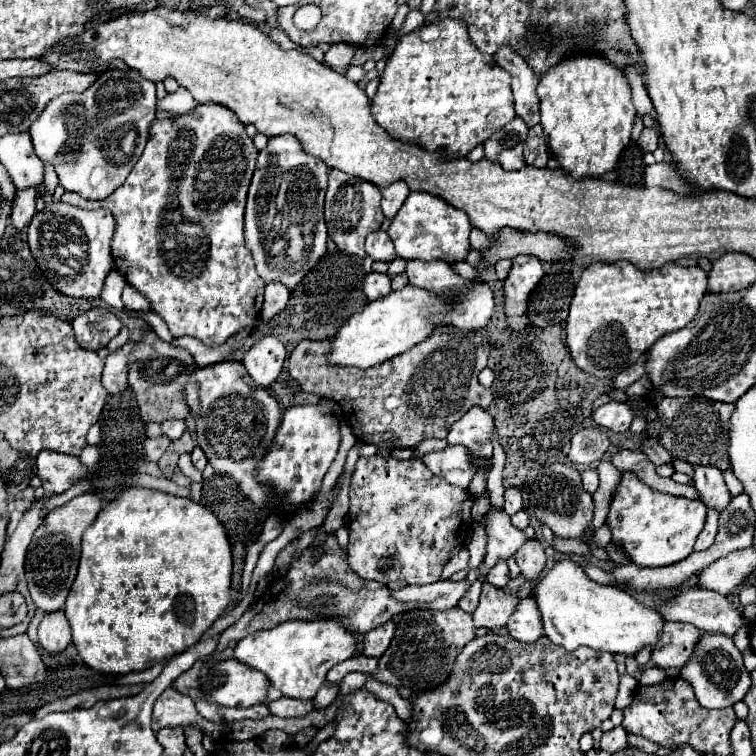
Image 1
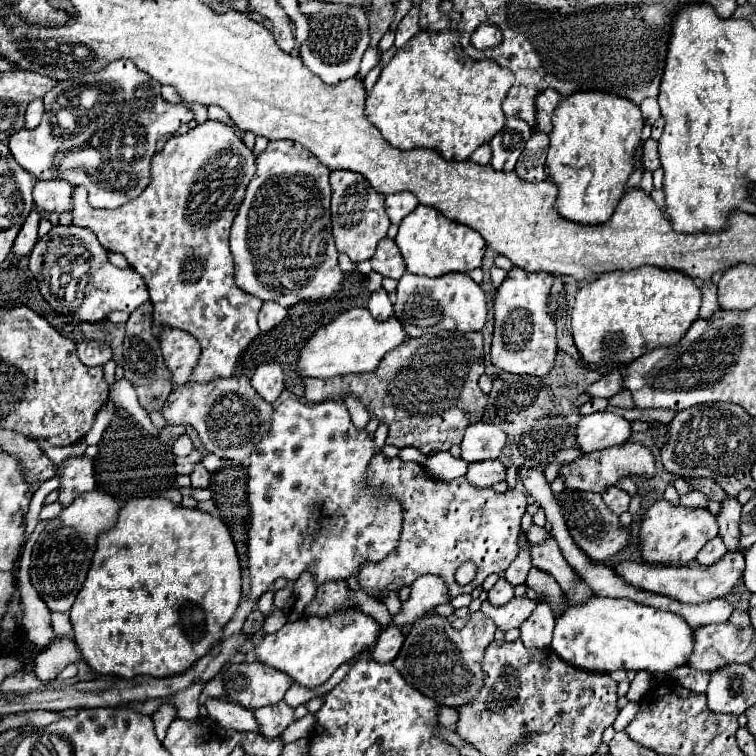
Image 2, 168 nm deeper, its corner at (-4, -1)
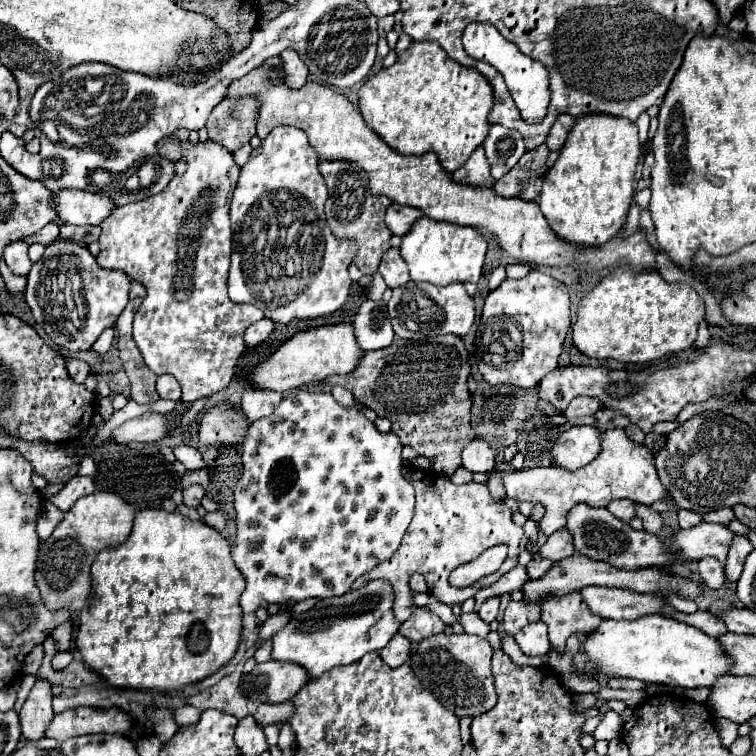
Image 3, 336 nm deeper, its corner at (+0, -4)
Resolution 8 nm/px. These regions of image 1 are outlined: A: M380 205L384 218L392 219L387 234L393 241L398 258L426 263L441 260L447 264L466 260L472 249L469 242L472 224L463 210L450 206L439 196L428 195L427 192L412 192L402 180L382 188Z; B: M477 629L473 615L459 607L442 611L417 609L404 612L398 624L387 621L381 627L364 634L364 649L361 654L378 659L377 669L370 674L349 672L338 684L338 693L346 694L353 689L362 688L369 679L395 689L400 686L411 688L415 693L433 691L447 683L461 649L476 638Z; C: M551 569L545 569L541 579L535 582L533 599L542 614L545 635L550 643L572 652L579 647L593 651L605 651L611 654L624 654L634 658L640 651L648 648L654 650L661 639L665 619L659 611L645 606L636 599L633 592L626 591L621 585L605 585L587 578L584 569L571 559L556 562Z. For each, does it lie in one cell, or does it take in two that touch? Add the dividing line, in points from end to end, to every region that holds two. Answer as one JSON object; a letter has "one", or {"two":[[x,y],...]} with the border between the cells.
{"A":{"two":[[411,191],[399,210],[391,218]]},"B":{"two":[[396,624],[386,649],[377,658]]},"C":"one"}

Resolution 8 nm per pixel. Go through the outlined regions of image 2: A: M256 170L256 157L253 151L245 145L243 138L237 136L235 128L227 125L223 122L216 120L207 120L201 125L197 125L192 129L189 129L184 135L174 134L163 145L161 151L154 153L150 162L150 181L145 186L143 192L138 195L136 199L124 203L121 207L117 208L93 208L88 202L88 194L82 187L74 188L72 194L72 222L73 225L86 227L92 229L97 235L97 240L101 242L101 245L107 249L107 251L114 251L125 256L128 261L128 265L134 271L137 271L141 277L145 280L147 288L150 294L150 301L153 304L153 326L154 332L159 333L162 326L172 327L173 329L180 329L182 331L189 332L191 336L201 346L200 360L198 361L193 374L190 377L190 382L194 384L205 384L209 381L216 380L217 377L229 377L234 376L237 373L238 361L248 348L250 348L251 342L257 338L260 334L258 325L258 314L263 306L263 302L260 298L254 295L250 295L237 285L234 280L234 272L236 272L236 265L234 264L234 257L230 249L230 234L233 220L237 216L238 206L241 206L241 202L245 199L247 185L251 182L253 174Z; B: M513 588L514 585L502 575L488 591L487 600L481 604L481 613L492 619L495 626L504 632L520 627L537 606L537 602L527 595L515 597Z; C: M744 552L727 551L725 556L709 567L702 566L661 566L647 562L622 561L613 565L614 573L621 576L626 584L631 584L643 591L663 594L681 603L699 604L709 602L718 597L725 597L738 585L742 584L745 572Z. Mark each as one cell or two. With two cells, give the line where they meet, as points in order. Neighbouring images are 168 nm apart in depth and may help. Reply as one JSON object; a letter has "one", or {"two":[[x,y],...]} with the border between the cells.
{"A":"one","B":{"two":[[513,597],[499,605],[487,600]]},"C":"one"}

